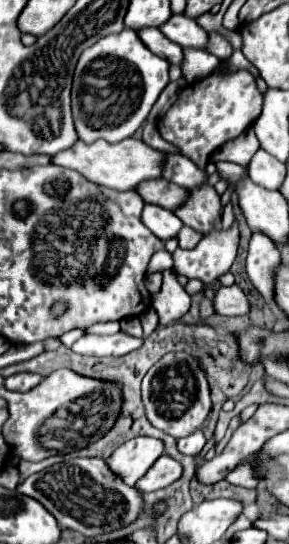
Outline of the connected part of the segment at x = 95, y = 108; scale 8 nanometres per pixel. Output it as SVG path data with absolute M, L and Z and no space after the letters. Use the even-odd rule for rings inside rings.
M124 29L118 37L102 37L88 47L76 63L72 83L72 115L78 137L84 143L96 139L116 143L132 137L168 85L168 69L170 63L154 55L132 29Z

